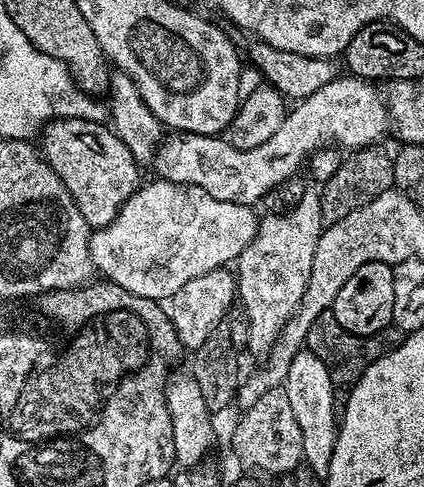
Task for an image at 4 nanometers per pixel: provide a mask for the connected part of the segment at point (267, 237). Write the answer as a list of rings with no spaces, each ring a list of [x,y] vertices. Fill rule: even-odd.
[[[307,185],[300,202],[294,204],[290,212],[292,216],[302,218],[297,222],[288,222],[279,216],[263,215],[258,222],[257,234],[248,246],[244,246],[236,261],[236,296],[248,322],[249,351],[254,351],[258,358],[270,353],[270,347],[276,342],[280,330],[284,330],[300,306],[300,298],[304,298],[304,290],[312,274],[312,258],[316,258],[316,242],[325,227],[319,187]]]

